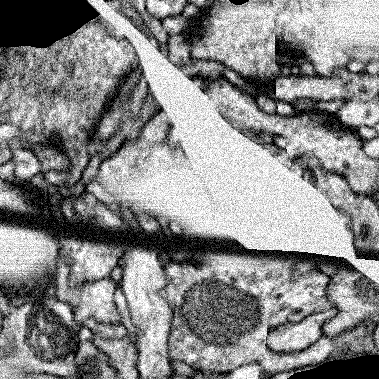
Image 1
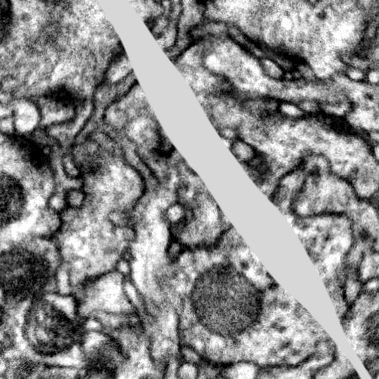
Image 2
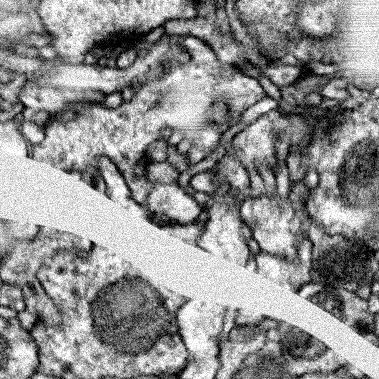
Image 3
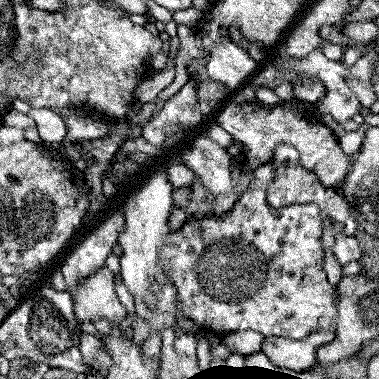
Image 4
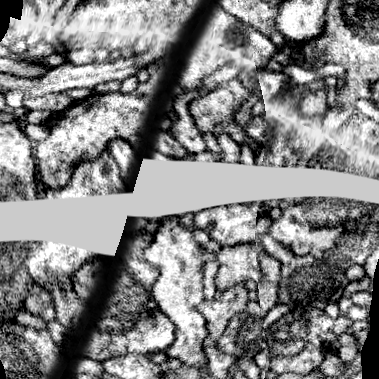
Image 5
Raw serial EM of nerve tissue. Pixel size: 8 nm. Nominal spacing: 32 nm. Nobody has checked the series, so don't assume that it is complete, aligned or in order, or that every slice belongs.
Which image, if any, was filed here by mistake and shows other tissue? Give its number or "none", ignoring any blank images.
none

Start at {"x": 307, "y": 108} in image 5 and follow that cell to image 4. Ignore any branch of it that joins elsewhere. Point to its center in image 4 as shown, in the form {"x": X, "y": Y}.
{"x": 51, "y": 126}

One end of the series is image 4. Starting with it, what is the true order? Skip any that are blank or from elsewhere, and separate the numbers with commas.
4, 2, 1, 3, 5

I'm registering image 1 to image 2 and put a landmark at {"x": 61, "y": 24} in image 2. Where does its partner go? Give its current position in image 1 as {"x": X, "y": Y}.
{"x": 58, "y": 60}

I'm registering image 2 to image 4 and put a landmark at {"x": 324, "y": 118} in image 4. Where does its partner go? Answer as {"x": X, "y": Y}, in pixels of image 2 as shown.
{"x": 355, "y": 130}

